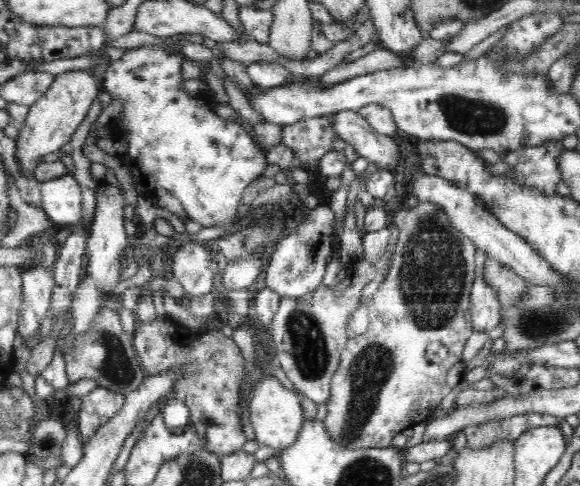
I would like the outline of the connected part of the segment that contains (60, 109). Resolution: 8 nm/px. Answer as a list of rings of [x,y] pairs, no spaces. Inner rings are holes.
[[[71,70],[59,74],[49,90],[36,100],[28,111],[23,126],[19,126],[16,140],[16,157],[27,177],[34,177],[34,168],[41,163],[41,157],[55,153],[69,145],[77,126],[85,120],[91,104],[102,92],[100,78],[92,70]]]

